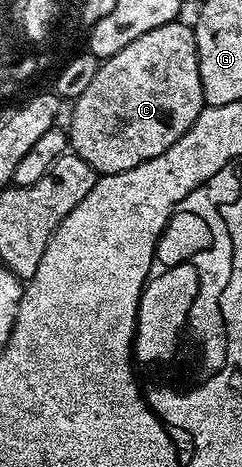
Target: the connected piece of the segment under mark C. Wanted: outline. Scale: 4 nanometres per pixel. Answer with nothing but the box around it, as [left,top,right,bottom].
[66,19,205,174]

